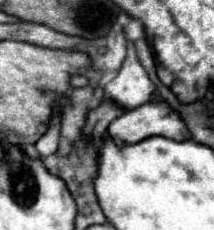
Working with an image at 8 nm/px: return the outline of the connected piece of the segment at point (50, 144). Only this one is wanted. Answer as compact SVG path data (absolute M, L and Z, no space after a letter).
M54 115L50 129L48 129L46 135L40 137L40 141L36 143L36 149L38 149L38 153L40 153L42 159L58 151L58 135L60 135L60 121L58 121L58 115Z

